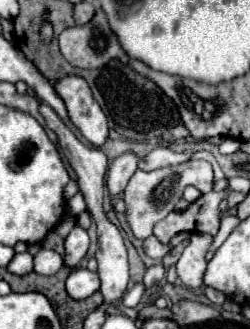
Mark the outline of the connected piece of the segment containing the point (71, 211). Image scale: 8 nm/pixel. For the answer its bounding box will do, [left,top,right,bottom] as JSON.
[68,193,86,215]

